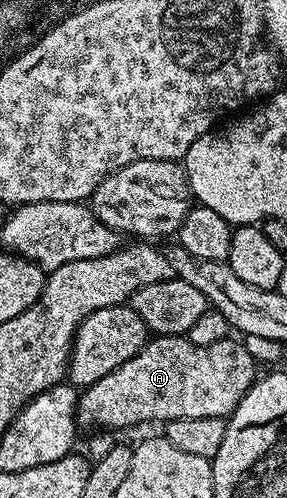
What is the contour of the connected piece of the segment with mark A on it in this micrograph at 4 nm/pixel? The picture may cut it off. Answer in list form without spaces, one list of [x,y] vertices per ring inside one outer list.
[[[155,335],[148,338],[144,347],[140,349],[135,357],[130,357],[119,368],[113,369],[105,377],[101,377],[95,384],[89,384],[82,388],[77,404],[77,423],[80,428],[88,429],[116,429],[115,427],[135,427],[138,423],[159,423],[166,425],[171,419],[180,419],[181,417],[227,417],[232,411],[237,409],[241,397],[245,397],[248,389],[255,384],[257,372],[255,372],[255,359],[238,343],[235,339],[215,339],[212,343],[194,343],[191,337],[187,335]]]

